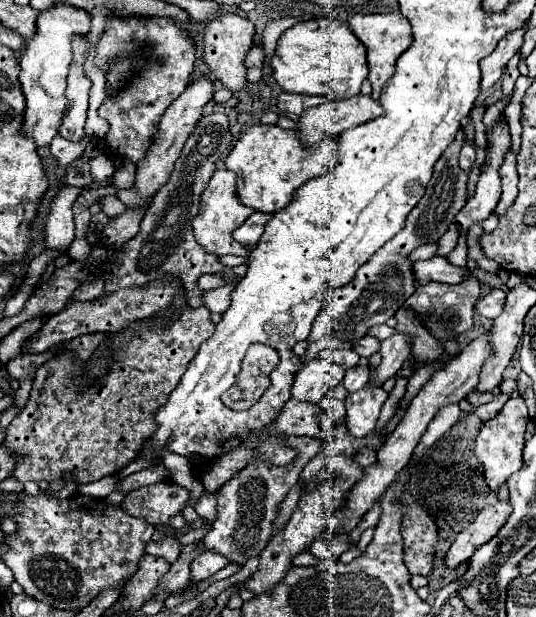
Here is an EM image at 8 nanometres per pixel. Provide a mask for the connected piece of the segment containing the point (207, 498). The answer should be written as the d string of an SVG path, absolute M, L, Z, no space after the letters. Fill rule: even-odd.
M207 490L199 496L197 504L195 504L195 512L201 516L201 518L207 518L209 524L213 522L213 518L217 516L217 504L215 504L215 494L207 494Z

